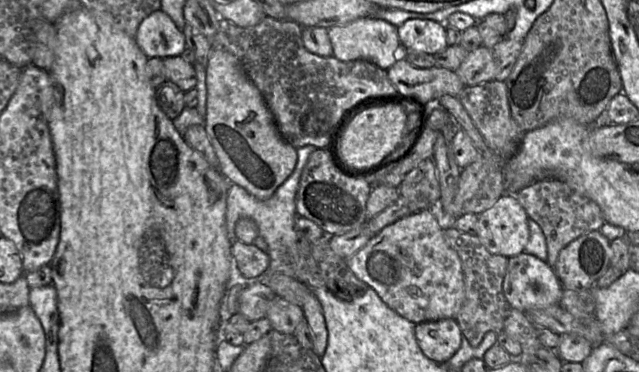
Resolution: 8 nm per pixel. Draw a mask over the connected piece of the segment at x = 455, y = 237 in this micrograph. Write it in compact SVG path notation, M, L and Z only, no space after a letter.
M445 222L443 234L447 244L461 260L465 293L456 321L469 344L476 347L487 332L501 333L508 311L512 308L504 296L502 287L508 258L491 254L477 236L460 232L449 222Z

